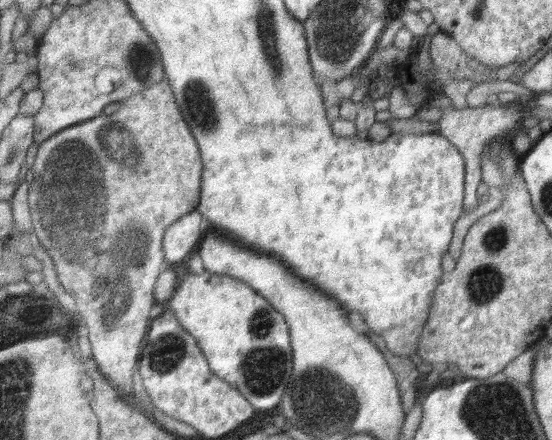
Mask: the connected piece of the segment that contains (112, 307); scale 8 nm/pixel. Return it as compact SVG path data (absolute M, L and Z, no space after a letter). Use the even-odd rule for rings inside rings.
M167 78L165 82L161 82L161 84L157 84L157 86L129 98L129 100L125 100L123 108L120 107L116 113L113 113L113 116L103 113L100 117L55 134L53 138L49 138L49 140L40 144L33 166L35 175L28 198L33 219L33 231L39 235L41 242L50 250L53 258L65 254L65 260L59 258L60 264L65 264L65 266L77 264L81 268L79 270L81 282L85 282L85 292L83 292L85 294L85 308L83 308L85 312L83 312L83 317L90 329L90 338L93 340L93 346L95 346L95 358L97 358L101 370L106 374L106 378L109 378L109 381L113 382L115 386L119 386L121 392L135 402L137 402L135 398L135 372L137 372L137 368L140 368L139 363L143 358L148 334L152 330L151 310L153 310L153 304L157 304L156 290L162 275L161 270L167 268L167 262L165 262L168 253L165 250L166 233L170 226L173 226L186 214L197 210L202 203L205 160L201 156L202 152L199 144L200 142L197 142L188 119L185 118L179 106L171 79Z

